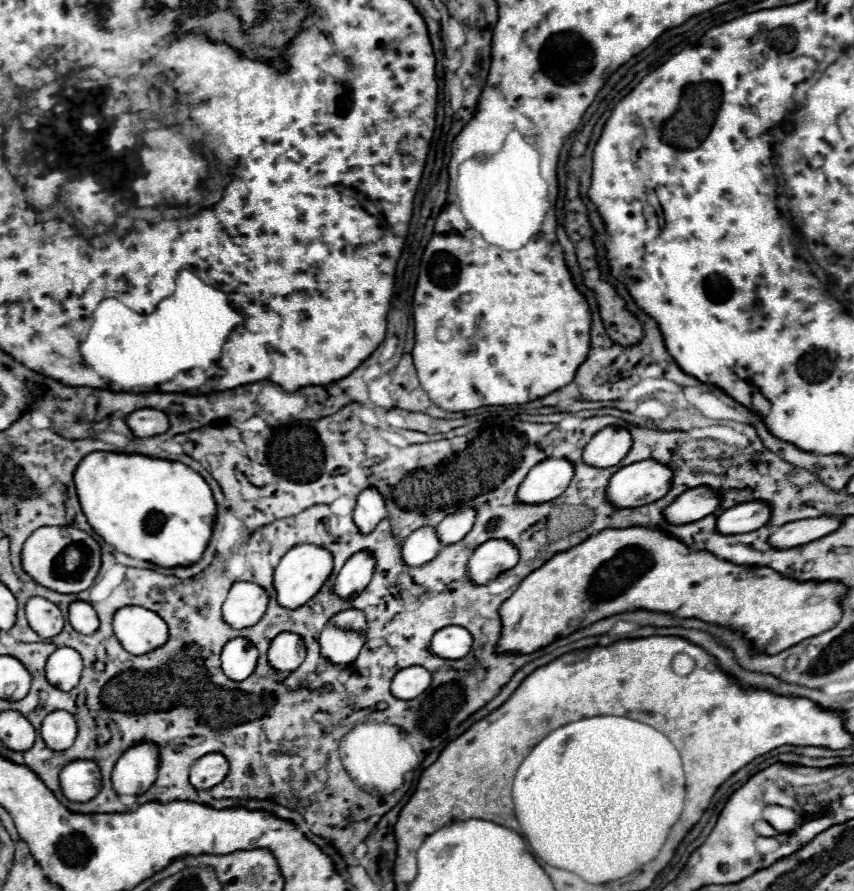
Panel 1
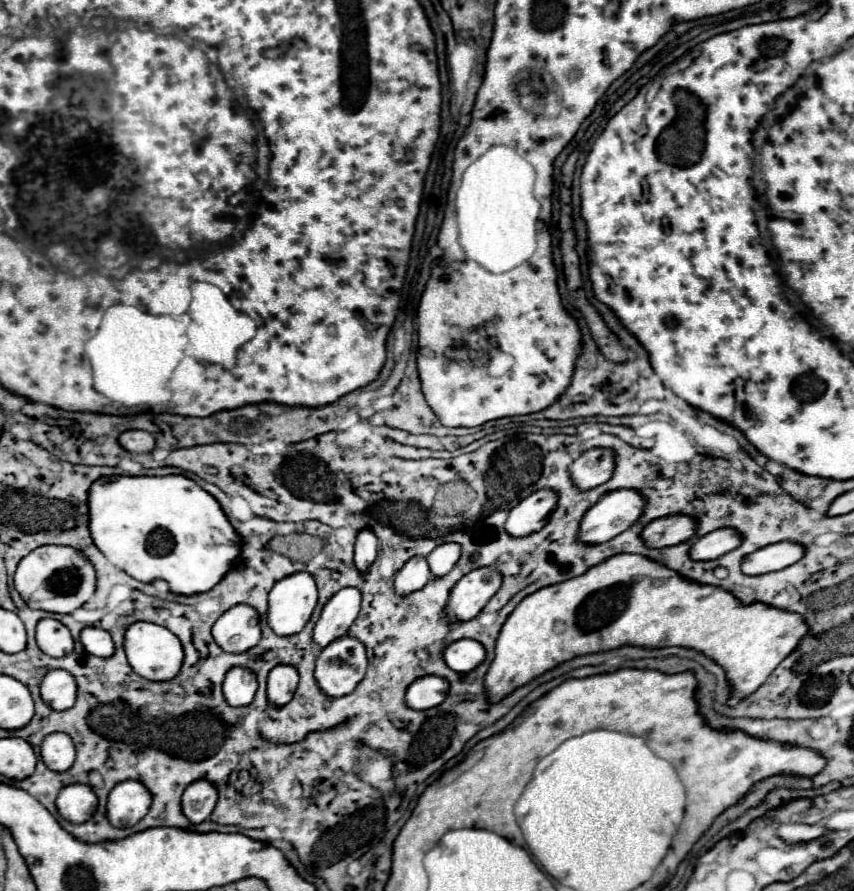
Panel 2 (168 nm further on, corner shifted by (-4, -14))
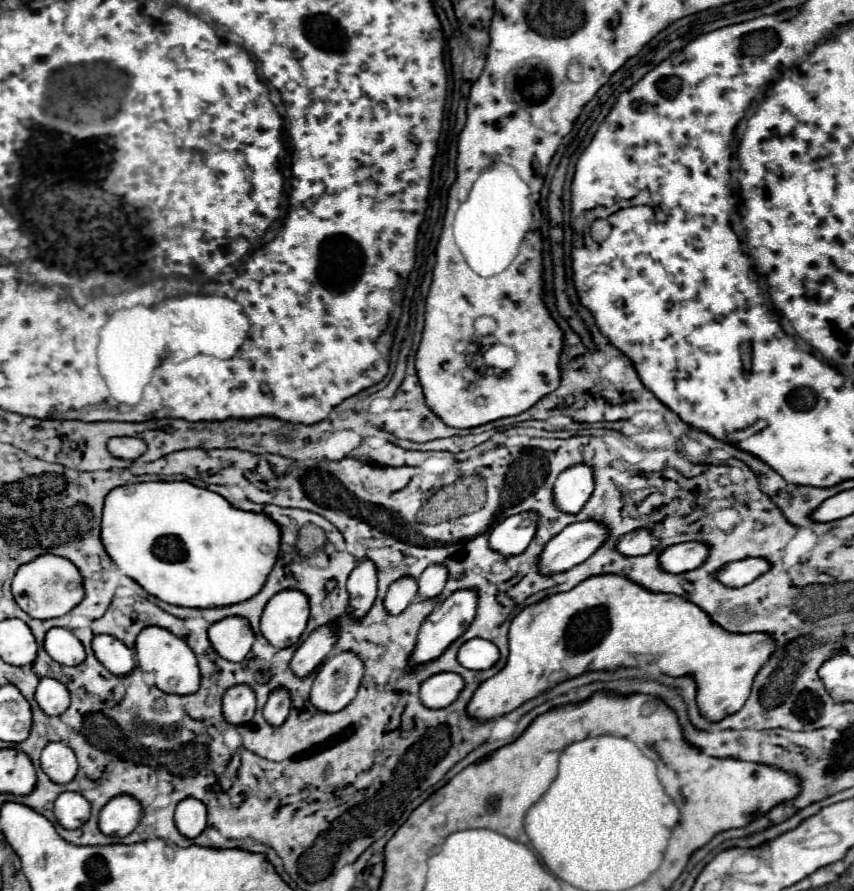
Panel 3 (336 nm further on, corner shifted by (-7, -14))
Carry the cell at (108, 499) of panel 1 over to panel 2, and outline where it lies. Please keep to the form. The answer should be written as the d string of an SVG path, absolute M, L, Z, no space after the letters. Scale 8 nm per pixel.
M115 476L99 478L89 488L89 530L105 558L141 582L165 580L175 594L199 594L211 590L235 564L239 536L229 524L219 502L197 482L185 476Z

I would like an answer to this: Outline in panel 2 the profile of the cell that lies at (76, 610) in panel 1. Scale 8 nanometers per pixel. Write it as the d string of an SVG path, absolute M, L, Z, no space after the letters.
M95 626L83 628L81 630L81 644L93 656L107 658L113 654L113 640L111 640L109 632L105 632L103 628L95 628Z

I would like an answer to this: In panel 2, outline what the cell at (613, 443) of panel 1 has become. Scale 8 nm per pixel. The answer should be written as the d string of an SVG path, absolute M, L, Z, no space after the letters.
M591 448L583 452L571 466L569 474L577 488L589 490L605 484L615 470L615 452L607 448Z

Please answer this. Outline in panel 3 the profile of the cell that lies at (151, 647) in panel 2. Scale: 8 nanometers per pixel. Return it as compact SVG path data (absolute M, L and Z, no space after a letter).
M150 626L144 628L138 638L136 638L136 646L134 646L136 658L138 658L138 668L144 672L154 674L156 686L162 692L168 694L194 694L200 686L200 670L198 670L198 662L194 652L188 648L188 644L184 640L180 640L178 636L174 636L172 632L158 628L158 626Z

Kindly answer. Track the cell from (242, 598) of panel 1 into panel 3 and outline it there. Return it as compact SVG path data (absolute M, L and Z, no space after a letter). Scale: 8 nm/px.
M224 618L208 628L212 648L230 662L242 662L254 644L254 634L244 618Z

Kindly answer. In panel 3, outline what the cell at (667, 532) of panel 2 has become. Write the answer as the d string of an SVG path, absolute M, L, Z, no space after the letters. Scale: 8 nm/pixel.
M648 530L628 532L628 534L624 534L624 536L618 540L616 550L618 550L622 556L642 556L642 554L648 554L648 552L654 550L652 536L648 534Z

